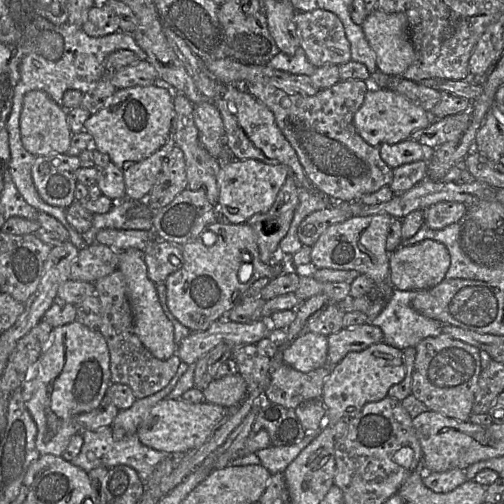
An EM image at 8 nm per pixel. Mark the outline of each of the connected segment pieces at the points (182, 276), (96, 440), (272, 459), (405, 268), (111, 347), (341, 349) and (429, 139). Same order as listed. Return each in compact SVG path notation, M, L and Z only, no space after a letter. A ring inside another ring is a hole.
M217 220L209 224L204 231L212 232L216 235L216 241L212 246L206 246L202 242L201 236L181 246L183 263L174 273L170 274L166 281L166 299L167 305L173 316L191 332L204 331L216 320L226 316L226 314L241 301L244 293L250 286L260 278L276 278L284 272L296 272L291 264L291 256L277 255L274 262L264 263L260 259L257 238L254 230L247 223L231 224L226 221ZM247 252L251 256L253 273L247 282L240 282L238 279L238 270L243 263L242 253ZM195 314L202 316L199 322L193 320Z
M101 428L92 431L81 431L83 437L83 445L79 454L70 462L71 464L81 468L85 472L90 472L98 467L111 469L118 465L126 465L133 468L143 483L147 482L156 466L168 456L172 457L174 469L180 461L183 454L169 455L143 445L137 433L126 436L122 439L116 439L113 436L112 428Z
M306 433L299 442L290 446L270 446L258 450L255 454L259 457L261 465L271 475L283 473L287 466L304 450L314 439L316 433Z
M434 240L399 246L389 255L389 281L401 291L430 289L445 279L450 261L446 246Z
M116 269L99 278L94 282L94 286L101 305L98 330L103 335L109 351L111 383L128 385L136 399L157 393L176 374L181 360L175 354L167 360L159 360L141 343L134 331L132 311L126 295L126 281L121 271Z
M370 323L342 328L327 336L328 353L326 366L333 367L349 352L358 352L370 345L383 342L382 330Z
M462 112L434 120L427 128L419 129L411 134L410 140L436 149L446 142L456 140L469 126L470 113Z

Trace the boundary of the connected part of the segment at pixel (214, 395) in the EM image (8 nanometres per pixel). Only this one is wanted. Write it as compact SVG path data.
M240 373L212 380L202 390L204 401L220 405L224 408L234 408L247 395L247 384Z

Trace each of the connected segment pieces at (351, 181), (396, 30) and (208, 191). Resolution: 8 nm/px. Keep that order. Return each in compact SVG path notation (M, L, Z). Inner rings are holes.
M339 81L313 96L288 94L274 86L245 83L246 91L274 115L276 124L295 150L307 178L333 202L359 202L367 194L389 186L393 169L380 157L379 146L372 147L357 133L353 118L363 104L369 81Z
M375 9L361 26L376 55L378 70L388 76L402 76L416 59L407 16L403 12L385 13Z
M182 93L174 95L174 109L177 116L175 145L184 154L187 189L204 191L207 200L216 206L218 202L217 176L222 162L213 158L201 145L194 122L194 105Z

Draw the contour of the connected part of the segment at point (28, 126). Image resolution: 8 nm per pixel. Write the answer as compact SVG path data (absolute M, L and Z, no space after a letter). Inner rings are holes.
M32 90L25 94L20 115L20 134L24 148L35 157L66 154L72 132L67 123L67 110L59 106L46 92Z

